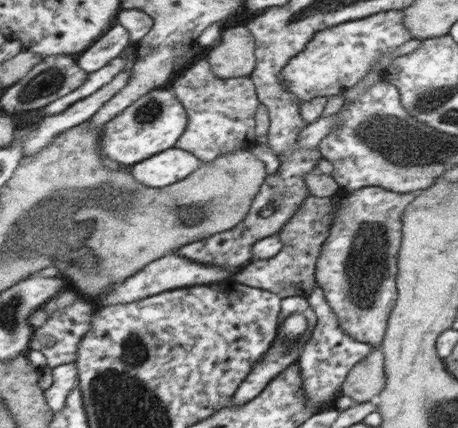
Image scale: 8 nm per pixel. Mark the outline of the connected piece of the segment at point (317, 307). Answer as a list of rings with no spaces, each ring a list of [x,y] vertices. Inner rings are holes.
[[[314,287],[307,301],[316,313],[317,321],[312,329],[312,336],[308,340],[298,361],[302,370],[302,390],[305,390],[306,404],[322,407],[331,407],[340,395],[342,384],[347,374],[373,351],[373,346],[365,342],[358,342],[350,338],[339,327],[338,319],[327,304],[322,289]]]

